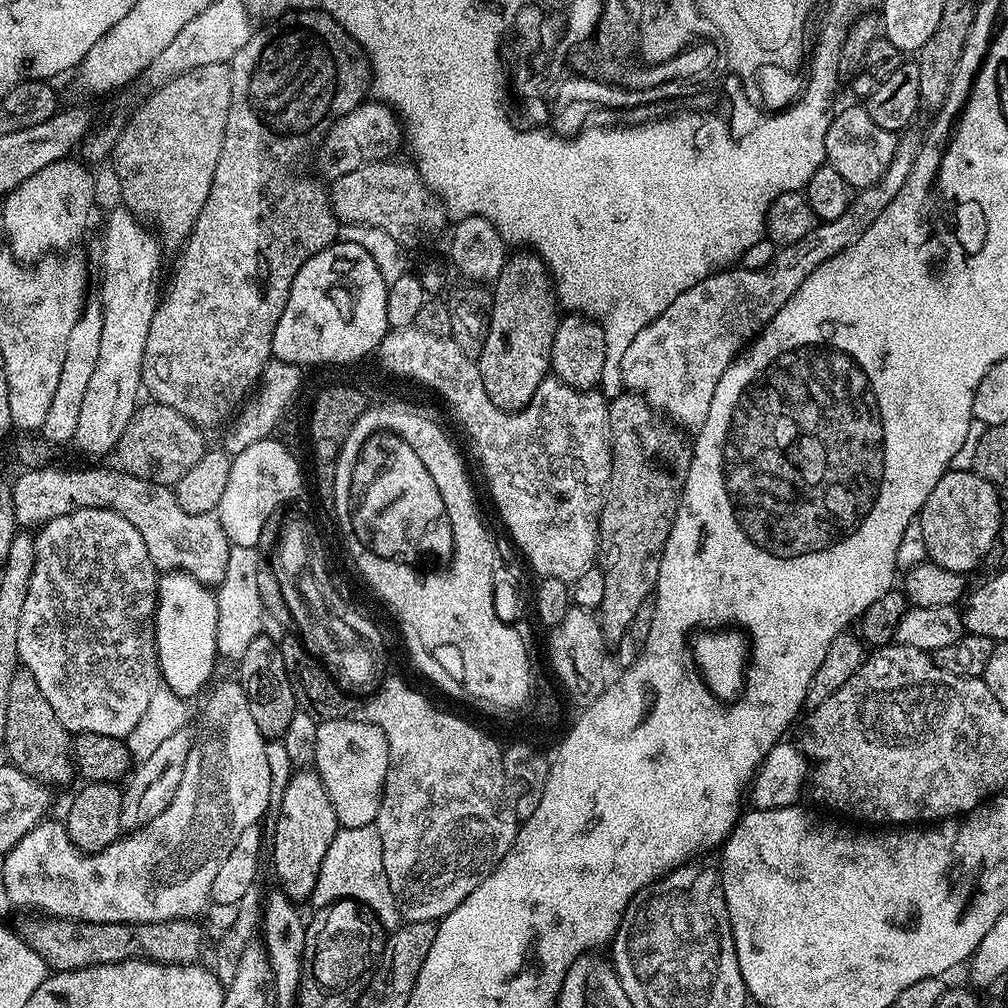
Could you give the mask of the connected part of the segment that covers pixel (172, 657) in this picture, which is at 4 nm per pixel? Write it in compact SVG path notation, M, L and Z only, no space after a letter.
M170 572L158 580L158 599L156 602L156 659L160 661L160 675L163 683L173 693L196 692L212 676L212 667L218 661L216 649L216 627L218 626L218 606L213 589L198 582L184 572Z

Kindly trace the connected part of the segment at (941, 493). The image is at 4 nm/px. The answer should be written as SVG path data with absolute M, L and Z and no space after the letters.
M949 470L930 490L930 498L922 506L918 523L922 526L922 538L926 542L927 559L946 570L965 574L987 557L998 543L1000 534L1001 493L986 478L977 476L971 470L956 472Z

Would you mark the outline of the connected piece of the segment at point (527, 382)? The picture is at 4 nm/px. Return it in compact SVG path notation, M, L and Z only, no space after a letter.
M521 251L521 256L509 255L502 266L502 274L494 281L491 289L492 313L490 326L486 334L486 346L482 346L482 354L478 358L482 386L486 386L486 394L490 394L490 402L504 412L521 412L534 398L538 386L549 379L552 366L552 343L558 323L558 297L554 291L554 283L549 275L548 267L539 256L531 251Z

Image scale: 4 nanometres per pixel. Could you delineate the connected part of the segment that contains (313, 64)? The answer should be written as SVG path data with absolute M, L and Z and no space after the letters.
M300 10L295 13L296 20L289 24L272 22L269 28L253 31L252 36L234 54L230 61L230 114L226 118L226 134L222 142L222 154L218 154L218 166L214 170L214 182L210 186L210 194L206 198L206 206L202 206L202 214L198 214L198 222L192 227L183 245L184 253L172 272L172 281L168 284L168 293L163 293L162 299L154 310L154 318L150 318L150 334L146 338L146 350L142 354L141 378L142 388L149 392L151 399L158 404L170 406L178 410L192 424L201 430L208 430L215 424L223 425L232 412L237 411L245 403L246 397L257 387L262 370L273 359L272 339L274 330L278 326L278 318L282 317L282 310L290 298L290 290L298 270L314 254L326 250L338 240L338 221L332 202L327 191L324 192L312 180L303 180L292 173L288 163L299 154L303 148L308 148L314 142L323 140L325 132L332 127L335 120L354 110L359 104L365 103L370 92L370 69L368 56L360 49L360 44L350 38L350 34L332 16L323 10Z

